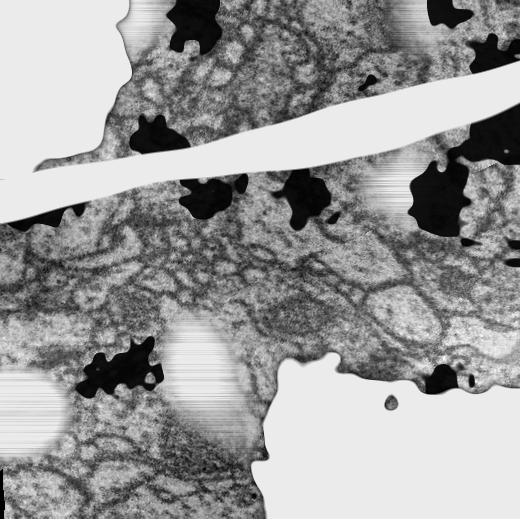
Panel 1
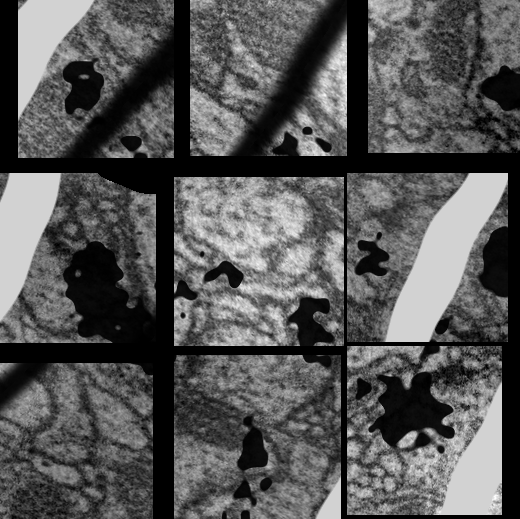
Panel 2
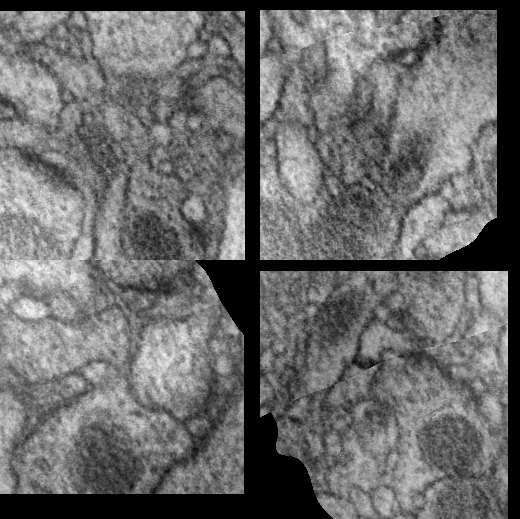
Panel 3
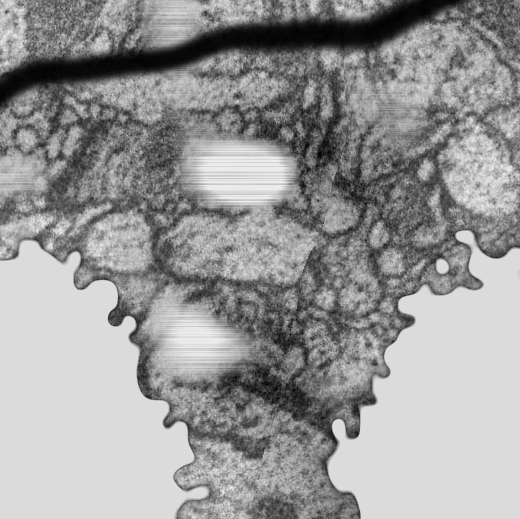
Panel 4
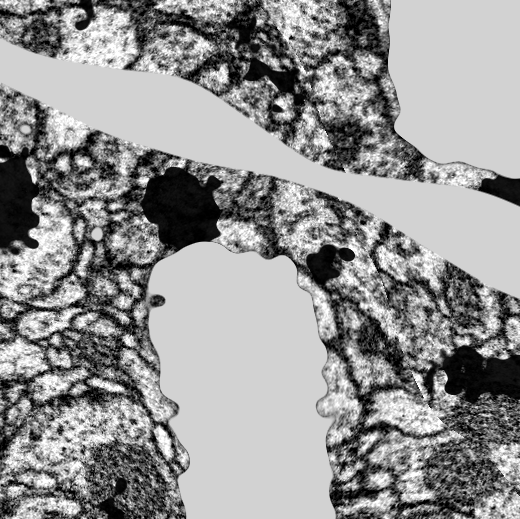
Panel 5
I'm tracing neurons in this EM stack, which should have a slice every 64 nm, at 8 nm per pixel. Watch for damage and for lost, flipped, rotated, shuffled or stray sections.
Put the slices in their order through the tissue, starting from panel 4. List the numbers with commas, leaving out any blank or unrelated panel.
4, 1, 5, 3, 2

